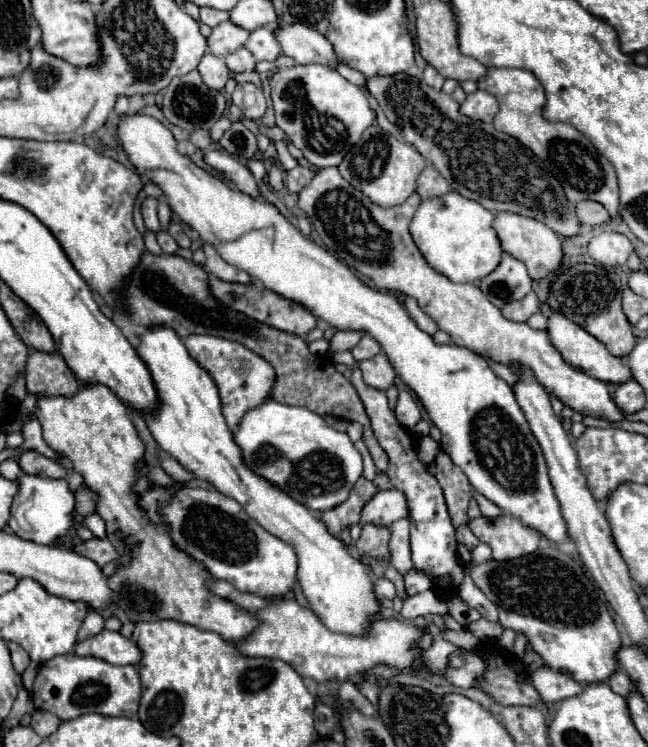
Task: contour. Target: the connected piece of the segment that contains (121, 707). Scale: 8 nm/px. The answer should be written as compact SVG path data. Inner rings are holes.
M63 654L39 666L31 698L35 708L53 712L61 720L73 720L89 712L97 712L103 716L135 718L135 702L139 708L141 700L141 682L139 682L139 672L135 676L133 666L113 666L99 658L81 658L75 654Z

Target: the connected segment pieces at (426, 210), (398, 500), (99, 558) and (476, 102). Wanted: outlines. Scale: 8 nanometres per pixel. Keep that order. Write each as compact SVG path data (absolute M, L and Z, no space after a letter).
M447 192L435 200L423 200L417 208L409 232L431 268L445 274L453 282L477 282L491 274L501 260L501 244L493 230L493 214L479 202Z
M379 490L363 508L361 520L363 524L389 526L401 518L409 516L407 498L399 490Z
M91 538L87 542L81 542L75 548L75 552L95 560L99 566L105 566L105 564L109 564L121 556L121 552L109 540L99 540L99 538Z
M475 90L473 94L467 94L465 102L459 106L459 112L481 122L493 122L493 116L497 110L499 110L499 104L495 96L491 96L485 90Z

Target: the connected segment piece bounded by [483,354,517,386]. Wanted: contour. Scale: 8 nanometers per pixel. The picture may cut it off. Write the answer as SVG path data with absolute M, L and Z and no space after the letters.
M483 354L483 356L487 358L487 362L489 362L491 370L493 370L493 372L495 372L495 374L497 374L499 378L503 378L503 380L505 380L505 382L507 382L509 386L513 386L513 384L517 382L517 376L515 376L515 374L513 374L513 372L511 372L511 370L509 370L509 368L507 368L505 364L501 364L501 362L495 362L495 360L491 360L491 358L487 356L487 354Z

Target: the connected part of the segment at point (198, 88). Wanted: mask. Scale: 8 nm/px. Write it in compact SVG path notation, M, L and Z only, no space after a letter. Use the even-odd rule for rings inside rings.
M197 70L185 74L185 76L177 76L171 80L171 84L165 88L165 94L163 94L163 102L161 102L161 110L165 114L165 118L187 130L187 132L193 132L197 128L205 128L209 130L225 112L227 112L227 96L223 96L219 90L213 90L213 88L207 88L199 76Z

